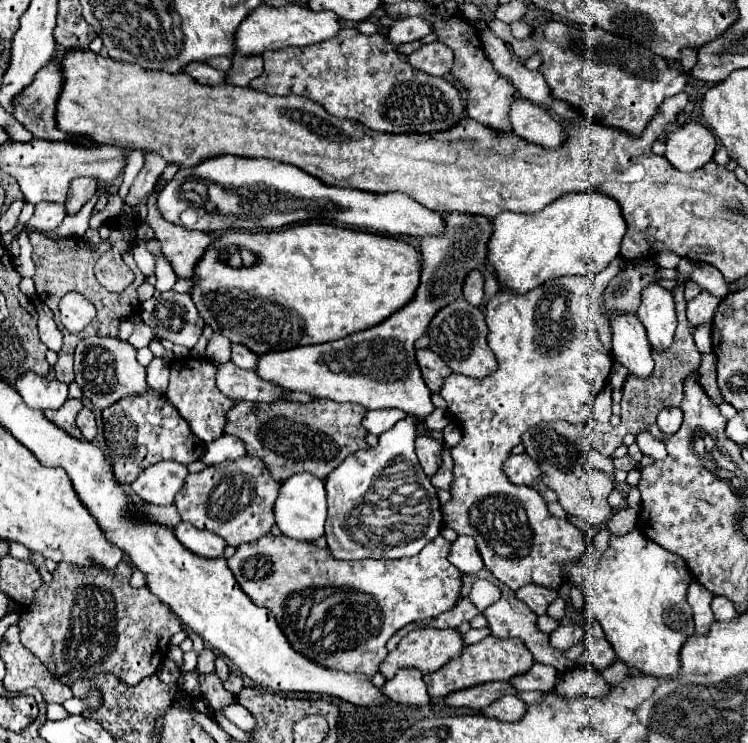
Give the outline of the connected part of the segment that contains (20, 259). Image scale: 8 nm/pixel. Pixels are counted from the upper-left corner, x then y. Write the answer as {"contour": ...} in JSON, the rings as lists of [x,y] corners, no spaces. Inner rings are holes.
{"contour":[[[18,235],[17,241],[20,246],[20,253],[14,259],[14,267],[16,267],[16,271],[22,277],[34,277],[36,267],[34,267],[34,261],[32,261],[32,246],[30,241],[25,239],[25,235]]]}

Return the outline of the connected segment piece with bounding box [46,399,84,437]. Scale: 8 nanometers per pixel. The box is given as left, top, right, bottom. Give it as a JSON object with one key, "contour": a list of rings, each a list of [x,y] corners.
{"contour":[[[68,399],[60,409],[56,411],[46,411],[46,417],[60,425],[64,431],[68,431],[72,437],[82,437],[80,429],[76,427],[76,415],[78,411],[84,407],[84,401],[82,399]]]}

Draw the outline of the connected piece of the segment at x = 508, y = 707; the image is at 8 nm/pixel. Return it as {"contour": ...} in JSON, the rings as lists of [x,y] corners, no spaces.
{"contour":[[[504,695],[500,699],[496,699],[494,703],[490,703],[488,707],[484,707],[480,713],[486,717],[496,717],[496,719],[504,719],[504,721],[514,721],[520,719],[524,715],[524,701],[520,701],[514,695]]]}

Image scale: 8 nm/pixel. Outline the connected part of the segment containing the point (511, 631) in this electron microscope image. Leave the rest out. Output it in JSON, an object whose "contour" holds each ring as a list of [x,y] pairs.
{"contour":[[[506,587],[500,589],[500,591],[502,591],[500,601],[496,601],[494,605],[490,605],[490,607],[482,613],[484,617],[488,617],[488,629],[492,631],[492,635],[498,637],[498,639],[520,639],[520,641],[524,641],[524,645],[528,647],[528,651],[532,653],[532,657],[534,657],[536,663],[550,665],[550,667],[554,667],[558,673],[564,673],[564,671],[572,669],[574,663],[568,661],[568,659],[564,659],[564,653],[562,653],[562,651],[552,649],[552,645],[548,645],[548,635],[540,633],[538,627],[536,627],[536,619],[538,619],[538,617],[536,617],[522,601],[516,599],[514,591],[512,591],[512,589],[506,589]]]}

